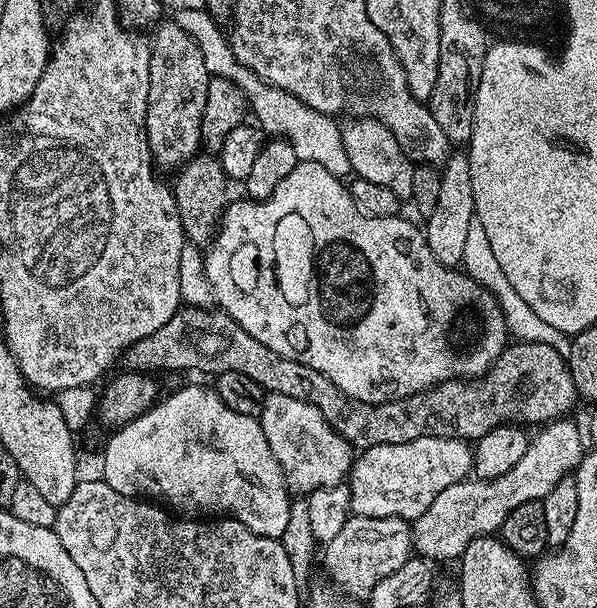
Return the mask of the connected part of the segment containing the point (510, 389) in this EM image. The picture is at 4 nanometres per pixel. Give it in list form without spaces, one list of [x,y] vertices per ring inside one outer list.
[[[188,305],[178,309],[163,329],[155,329],[155,333],[128,347],[123,356],[124,363],[125,371],[138,373],[202,371],[210,377],[228,371],[247,373],[247,377],[267,393],[283,393],[283,397],[295,397],[295,401],[315,405],[325,420],[355,449],[410,443],[419,441],[419,437],[476,441],[491,433],[491,429],[514,420],[536,425],[551,423],[568,416],[573,402],[577,403],[579,399],[566,356],[555,353],[551,345],[513,341],[492,367],[478,378],[449,379],[425,391],[386,403],[355,401],[343,393],[331,377],[319,373],[319,369],[311,369],[311,365],[303,365],[303,361],[291,361],[291,357],[279,357],[279,353],[267,349],[263,341],[255,341],[255,337],[251,337],[251,333],[247,333],[247,329],[226,311]]]

